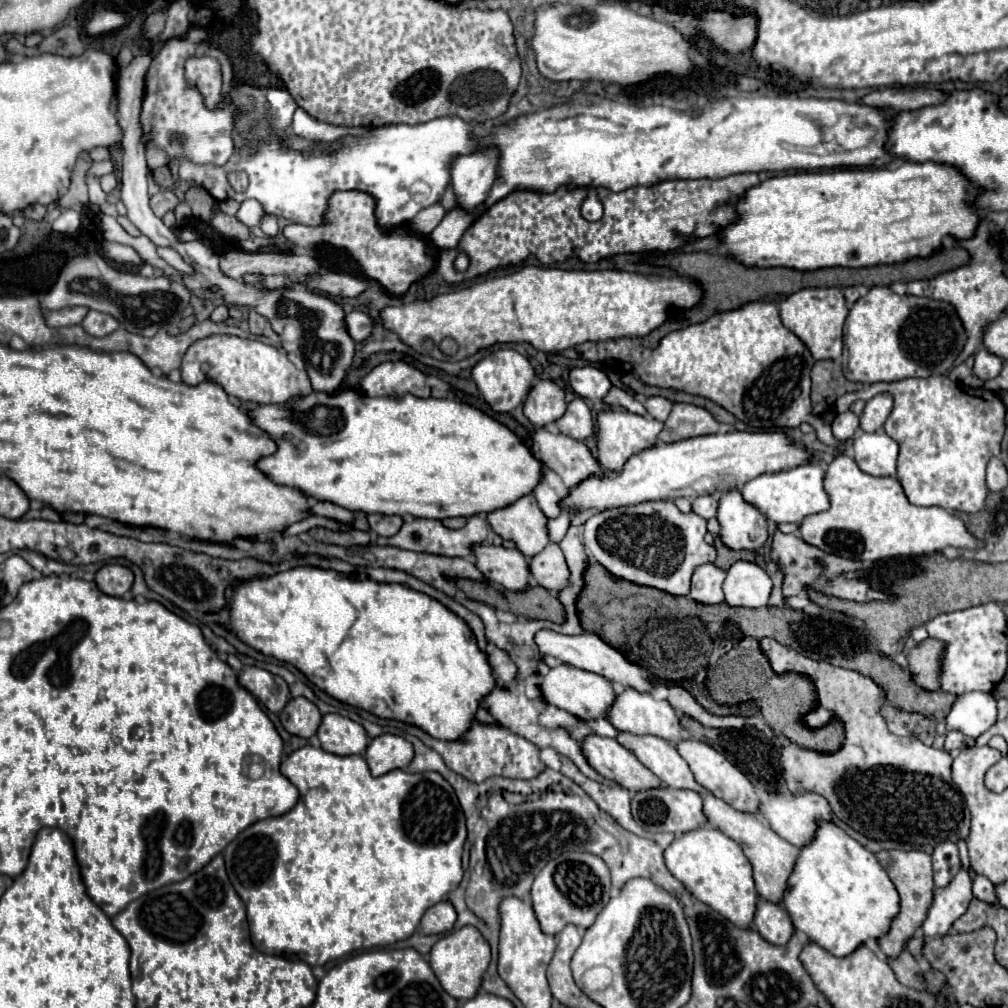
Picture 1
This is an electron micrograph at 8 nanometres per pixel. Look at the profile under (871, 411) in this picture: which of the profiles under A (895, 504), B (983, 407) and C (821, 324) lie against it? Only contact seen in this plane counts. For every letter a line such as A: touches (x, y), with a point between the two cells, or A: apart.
A: apart
B: touches (891, 408)
C: apart

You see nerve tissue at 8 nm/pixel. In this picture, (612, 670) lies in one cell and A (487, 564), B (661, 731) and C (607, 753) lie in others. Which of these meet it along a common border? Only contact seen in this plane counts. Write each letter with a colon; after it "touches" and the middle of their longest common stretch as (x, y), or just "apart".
A: apart
B: touches (633, 689)
C: apart

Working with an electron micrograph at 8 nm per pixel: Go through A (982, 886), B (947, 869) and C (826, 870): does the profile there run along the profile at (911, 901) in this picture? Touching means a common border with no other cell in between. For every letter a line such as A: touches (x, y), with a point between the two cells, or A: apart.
A: apart
B: touches (932, 872)
C: touches (897, 893)

